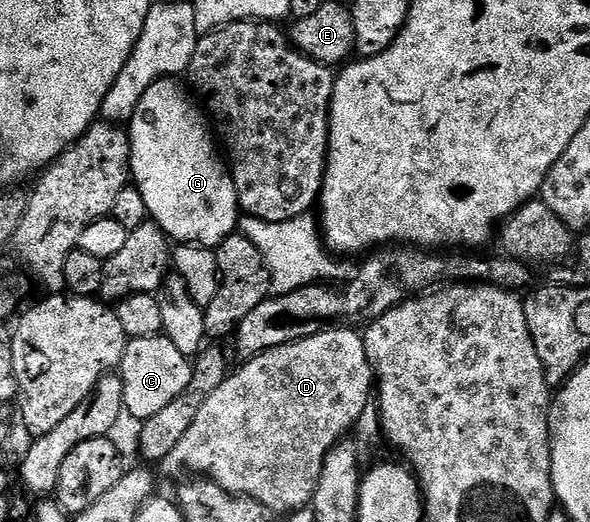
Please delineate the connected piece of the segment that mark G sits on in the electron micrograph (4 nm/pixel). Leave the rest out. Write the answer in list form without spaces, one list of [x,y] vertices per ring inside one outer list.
[[[168,76],[159,82],[154,82],[149,92],[141,96],[141,104],[137,104],[129,123],[131,135],[129,174],[134,179],[133,184],[141,192],[141,196],[145,196],[145,208],[150,221],[156,222],[168,239],[179,244],[214,248],[220,246],[230,234],[236,233],[241,211],[235,185],[231,179],[231,171],[217,145],[216,135],[204,111],[196,105],[185,86],[184,90],[179,80]]]

